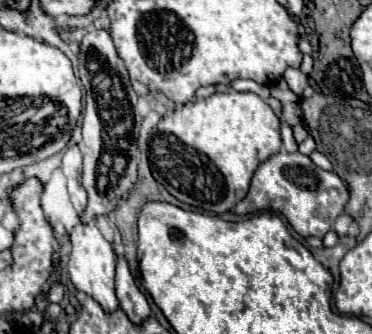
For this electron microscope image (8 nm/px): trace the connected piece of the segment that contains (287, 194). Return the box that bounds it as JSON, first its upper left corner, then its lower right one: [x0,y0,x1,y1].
[234,148,348,238]

